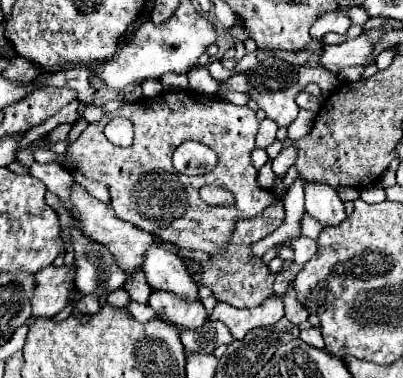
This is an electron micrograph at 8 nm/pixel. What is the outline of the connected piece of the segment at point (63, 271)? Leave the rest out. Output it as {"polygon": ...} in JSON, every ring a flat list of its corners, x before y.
{"polygon":[[48,266,36,274,32,316,56,316,74,290,76,266]]}

